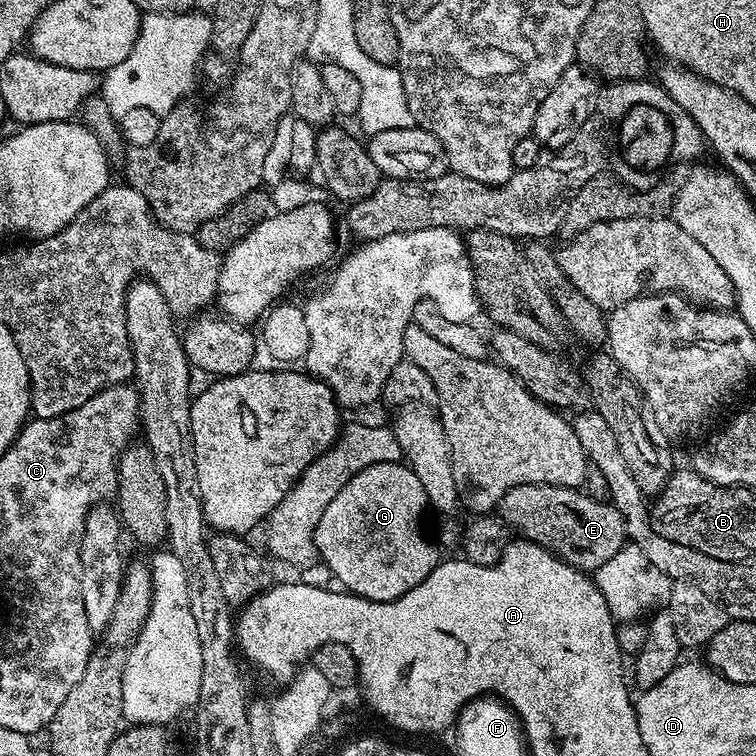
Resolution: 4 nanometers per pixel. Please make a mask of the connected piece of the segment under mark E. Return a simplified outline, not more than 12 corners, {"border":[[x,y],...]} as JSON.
{"border":[[514,486],[498,516],[585,574],[626,543],[580,488]]}

